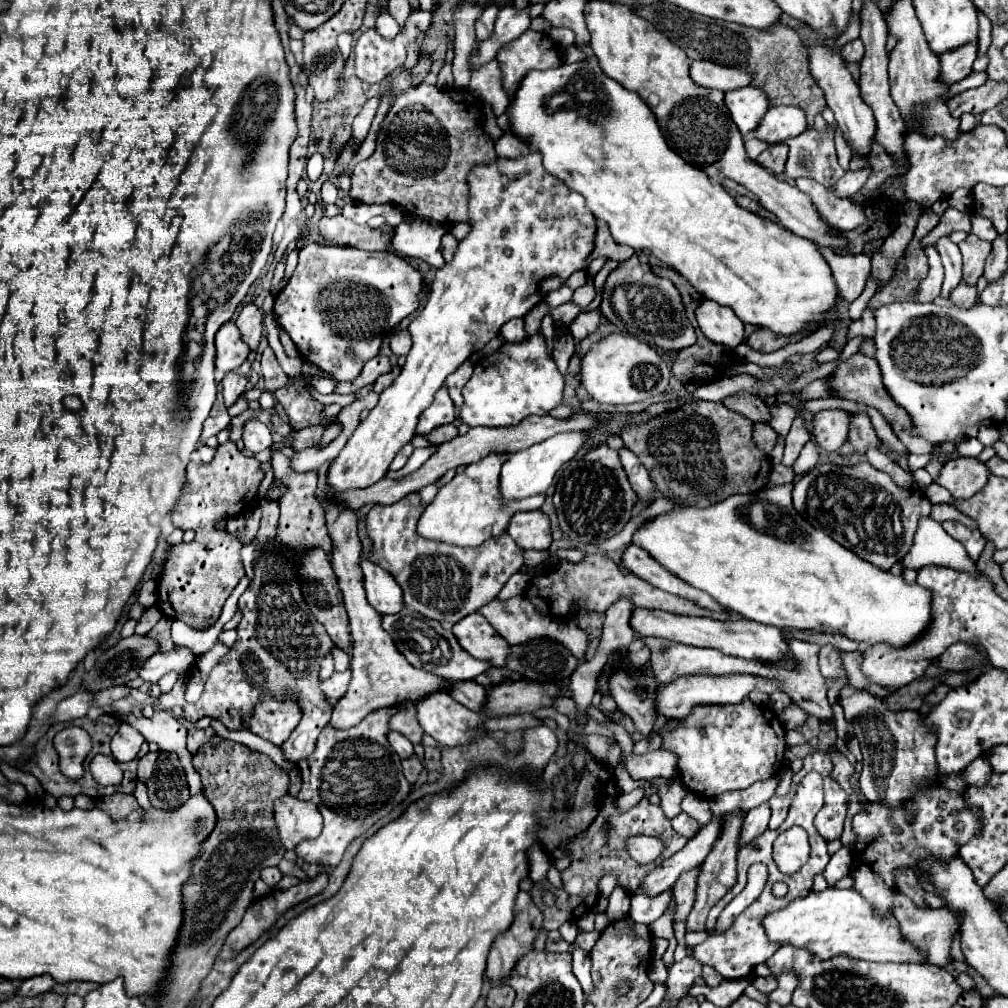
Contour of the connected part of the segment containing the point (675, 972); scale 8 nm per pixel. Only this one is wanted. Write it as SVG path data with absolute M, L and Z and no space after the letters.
M684 957L682 961L674 963L668 975L668 987L666 987L666 997L662 1003L674 1003L676 999L686 995L686 989L694 985L694 981L702 977L702 963L698 963L694 957Z

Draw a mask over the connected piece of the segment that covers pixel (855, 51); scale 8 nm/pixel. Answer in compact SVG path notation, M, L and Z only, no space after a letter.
M854 39L854 41L848 41L844 47L842 47L841 57L844 61L862 61L864 57L864 45L860 39Z

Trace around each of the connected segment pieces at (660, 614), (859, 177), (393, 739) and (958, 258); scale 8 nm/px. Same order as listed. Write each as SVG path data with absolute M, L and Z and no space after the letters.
M636 607L630 615L630 627L642 635L642 637L662 637L668 641L684 643L684 645L694 645L694 647L714 647L720 649L726 655L736 655L744 659L758 659L758 661L780 661L788 659L790 651L784 643L784 637L780 629L764 625L764 623L752 623L748 619L736 619L736 621L718 621L710 617L682 617L682 615L672 615L660 609L642 609Z
M864 167L864 169L858 169L858 171L844 173L844 177L834 187L836 197L850 197L856 191L860 191L864 187L866 179L870 177L870 173L872 173L872 167Z
M396 731L388 733L388 743L400 755L400 759L406 759L406 757L410 757L414 753L412 743L408 743L408 739L404 739L404 735L396 735Z
M942 237L936 243L936 249L942 257L942 265L946 269L946 277L944 277L944 285L940 291L942 299L948 299L950 291L954 291L954 287L962 281L962 255L956 243L952 243L948 237Z

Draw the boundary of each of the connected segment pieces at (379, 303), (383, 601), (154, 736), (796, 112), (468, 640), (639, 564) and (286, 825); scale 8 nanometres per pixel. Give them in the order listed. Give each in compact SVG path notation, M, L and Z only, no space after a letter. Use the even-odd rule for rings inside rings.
M308 243L308 245L304 245L300 251L298 251L298 267L296 267L296 271L294 271L294 275L290 277L290 281L288 281L288 285L280 291L280 295L276 295L276 303L274 303L274 315L276 315L276 321L288 331L288 335L292 337L292 341L296 343L296 347L298 347L298 351L300 351L300 355L302 355L302 359L306 359L308 363L312 363L312 365L316 365L316 367L320 367L322 371L328 371L328 373L332 373L338 381L352 381L354 377L358 377L360 375L360 369L362 369L362 365L366 363L366 361L370 361L372 357L376 357L378 355L378 351L380 351L380 339L382 339L382 333L388 333L394 325L398 325L404 317L408 317L410 313L414 313L416 309L418 309L418 305L420 305L420 299L418 299L418 293L420 293L420 289L422 289L422 275L420 275L420 271L418 269L414 269L404 257L400 257L400 255L394 255L394 253L388 253L388 251L376 251L376 253L370 253L370 251L360 251L360 249L352 249L352 247L340 247L340 245L326 245L326 243ZM346 347L350 347L356 355L358 355L358 359L356 361L352 361L352 359L348 359L346 357ZM334 359L338 359L340 361L340 365L336 365L334 367Z
M362 559L360 567L364 573L362 583L368 603L382 615L398 613L404 607L404 601L402 601L402 589L392 579L392 575L388 575L388 571L384 571L382 567L368 563L368 559Z
M156 709L156 713L150 718L136 717L132 713L123 716L127 723L136 727L148 743L156 743L158 747L164 749L172 749L176 753L180 753L182 757L182 765L186 769L188 775L188 785L190 785L190 793L196 795L202 791L202 781L200 775L194 771L192 767L192 759L186 751L186 727L182 723L178 723L176 717L168 715L162 709Z
M768 107L754 137L766 143L780 143L806 131L806 115L798 107Z
M472 613L460 619L452 633L472 657L494 661L494 667L506 665L508 643L500 639L498 631L480 613Z
M632 543L624 549L624 553L620 557L620 563L622 563L622 567L626 571L638 575L640 579L648 581L650 585L654 585L654 587L658 587L662 591L668 591L668 593L684 597L684 599L692 599L700 607L706 607L706 609L712 609L712 611L724 611L724 607L718 605L708 593L704 593L700 589L694 589L688 583L684 583L682 579L674 577L660 563L656 563L644 549L640 549L640 547L632 545Z
M284 795L274 803L274 821L280 835L280 843L286 849L294 849L304 839L314 839L322 831L322 815L310 801L300 801L292 795Z

